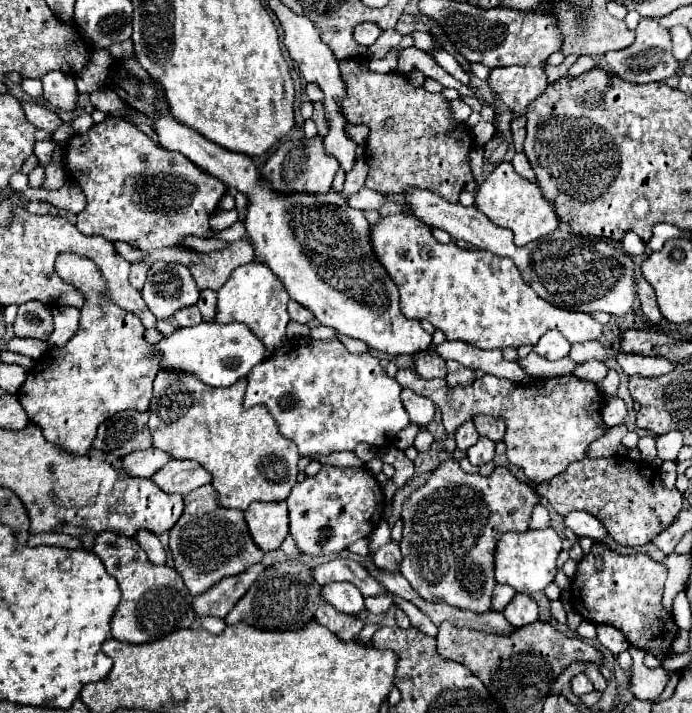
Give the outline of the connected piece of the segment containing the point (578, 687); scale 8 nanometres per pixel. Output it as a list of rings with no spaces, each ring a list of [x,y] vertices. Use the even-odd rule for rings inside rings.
[[[579,673],[579,675],[573,677],[573,681],[571,681],[571,689],[573,689],[573,693],[575,693],[577,697],[581,697],[581,695],[593,691],[593,683],[587,679],[587,675]]]

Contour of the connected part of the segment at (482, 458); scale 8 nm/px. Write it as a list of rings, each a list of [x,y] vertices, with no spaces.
[[[479,437],[479,441],[467,449],[467,457],[473,465],[489,463],[493,455],[495,455],[495,443],[489,441],[487,437]]]

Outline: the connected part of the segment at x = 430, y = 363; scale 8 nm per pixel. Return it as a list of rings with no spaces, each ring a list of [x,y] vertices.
[[[429,349],[417,351],[417,353],[413,355],[413,365],[415,365],[415,371],[417,371],[423,379],[435,379],[435,377],[445,377],[445,375],[447,375],[445,361],[443,361],[437,353],[433,353],[433,351],[429,351]]]

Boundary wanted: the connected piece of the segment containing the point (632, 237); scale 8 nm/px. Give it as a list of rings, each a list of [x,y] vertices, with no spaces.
[[[627,231],[623,235],[621,245],[623,245],[625,251],[629,251],[629,255],[641,255],[641,253],[645,253],[645,243],[633,231]]]

